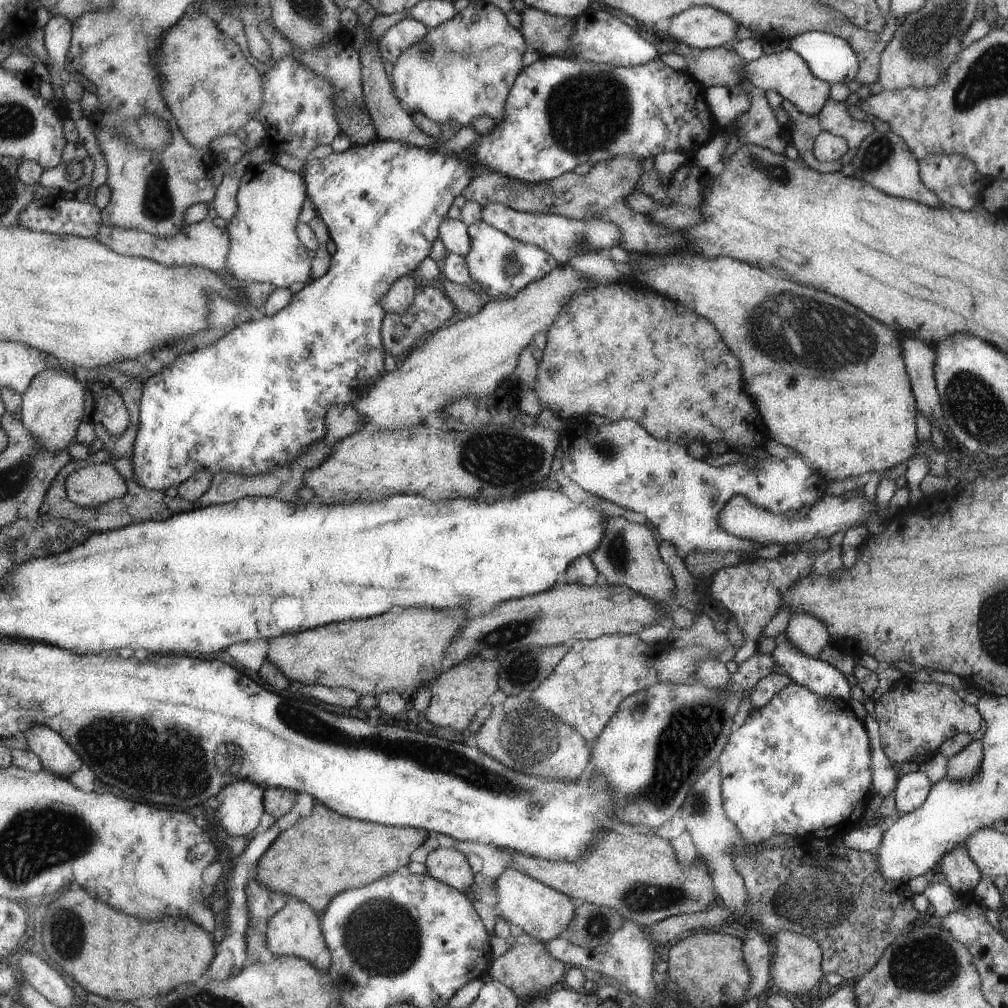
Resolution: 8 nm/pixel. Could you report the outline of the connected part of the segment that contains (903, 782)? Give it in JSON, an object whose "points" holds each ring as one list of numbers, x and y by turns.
{"points":[[919,769,907,772,897,779,893,789,894,805,898,813,911,812,919,808,930,791,927,776]]}

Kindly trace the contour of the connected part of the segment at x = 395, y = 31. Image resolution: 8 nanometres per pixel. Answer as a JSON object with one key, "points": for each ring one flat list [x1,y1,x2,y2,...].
{"points":[[409,17,393,24,380,39,379,54,387,67,396,63,396,58,428,34,428,26]]}

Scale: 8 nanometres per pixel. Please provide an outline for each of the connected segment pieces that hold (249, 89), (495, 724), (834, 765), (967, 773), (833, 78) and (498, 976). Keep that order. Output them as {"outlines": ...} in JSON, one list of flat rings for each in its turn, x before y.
{"outlines":[[[198,11,185,14,173,28,170,28,167,32,164,32,163,42,161,42,161,50,159,50,157,58,159,58,159,60,157,60,157,72,161,74,161,80,163,80,163,82,161,82,161,88,163,88,162,93,164,94,166,103,172,110,172,113,176,118,176,122,179,123,183,134,195,148,207,147,209,142,211,142,211,140,214,138,217,138,217,136,223,136,225,134,235,135,235,132,237,132,239,128,242,129,245,124,249,123,250,120,254,118,254,115,262,106,262,77,257,73,257,70,243,57,243,54,241,51,239,51,239,46,235,44,233,40,229,39,229,37,226,37,223,33,221,33,216,25,215,20,213,20,213,17,208,17,206,13,200,13]],[[507,695,503,702,492,707,486,720,471,736,479,750,507,768,546,779,577,779,583,772,583,768,590,762,591,744,571,725,560,721,553,713,534,703,526,695,523,700,515,695]],[[791,682,769,703,749,711,717,758,726,817,749,845,757,846,775,834,791,838,815,836,827,842,840,839,855,828,864,814,865,800,871,798,869,743,867,728,851,714,843,700,816,695,803,685]],[[971,739,951,759,947,760,946,775,953,780,968,779,977,772,980,767,981,756,983,756,983,741,981,739]],[[805,31,791,37,788,48,802,56,819,80,833,84,848,83,855,78,858,60,845,39,829,33]],[[515,931,511,938,512,943,509,948,499,958,491,960,488,975,493,980,507,985,507,988,515,991,520,997,533,998,533,996,545,994,550,986,561,980,561,976,568,967,544,949,545,943,535,940,532,936]]]}

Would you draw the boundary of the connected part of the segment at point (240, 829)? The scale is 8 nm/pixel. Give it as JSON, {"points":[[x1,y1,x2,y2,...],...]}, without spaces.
{"points":[[247,779,234,780,226,784,215,796,218,805,215,818,219,826,229,835,245,836,257,826,264,811,266,789]]}

